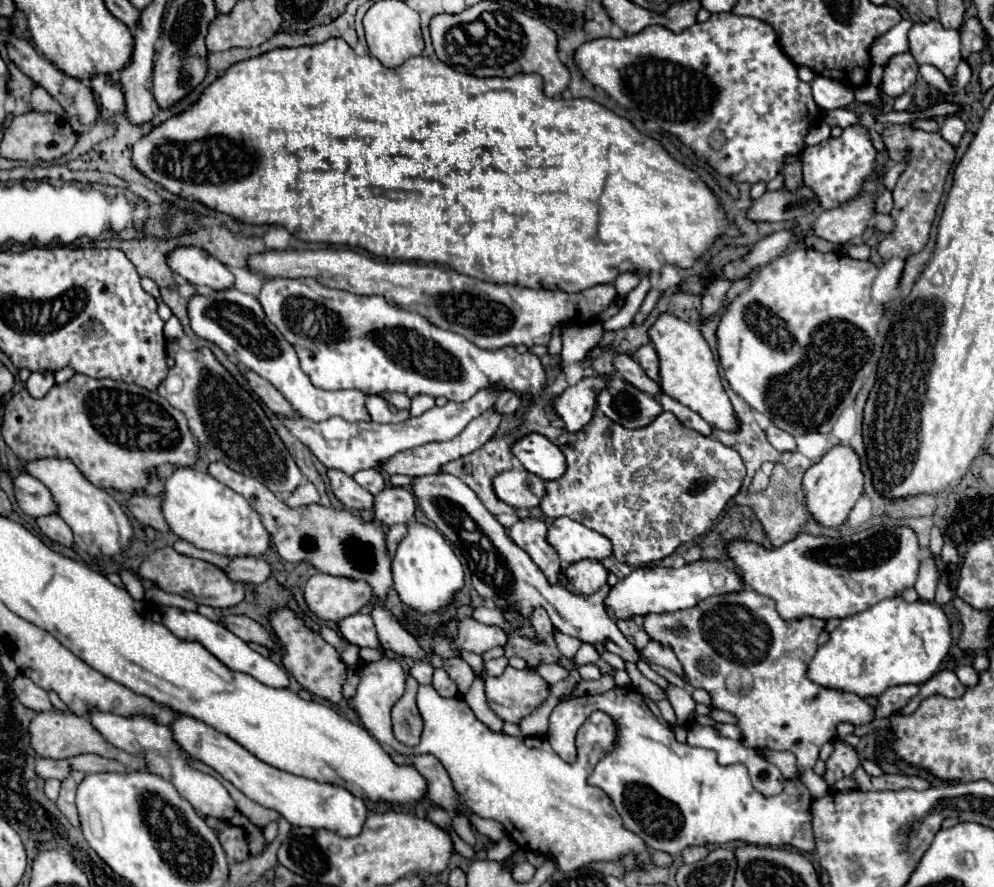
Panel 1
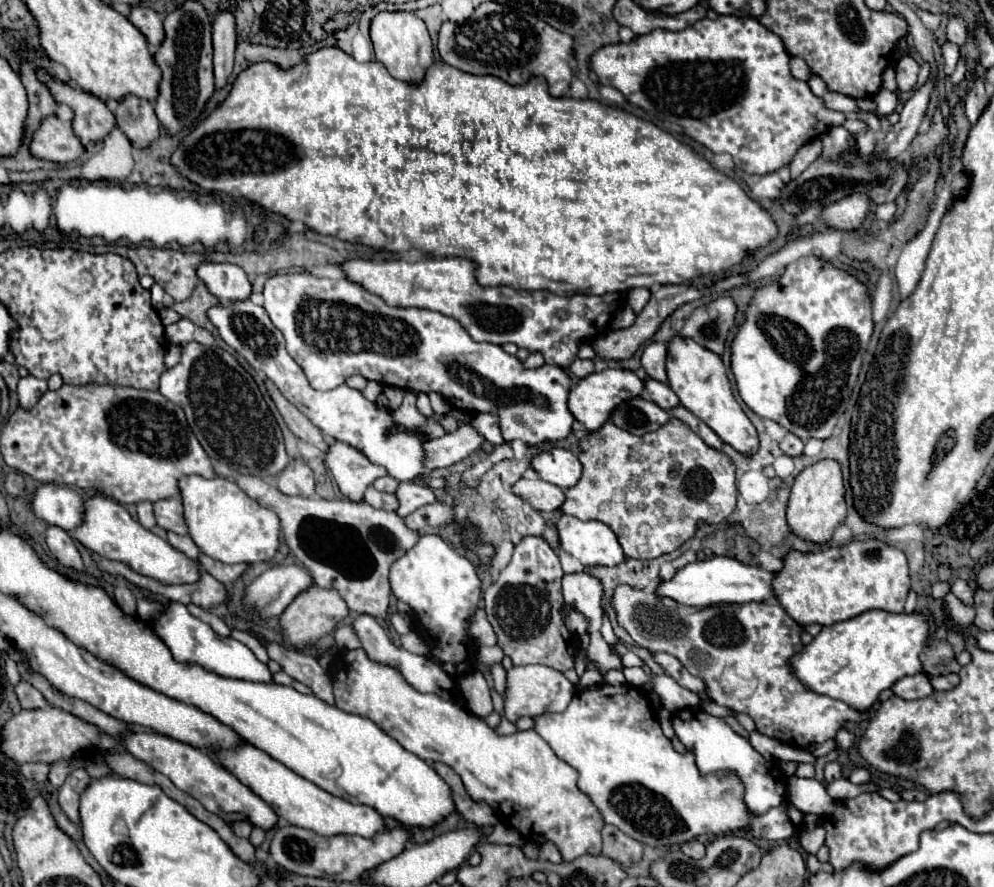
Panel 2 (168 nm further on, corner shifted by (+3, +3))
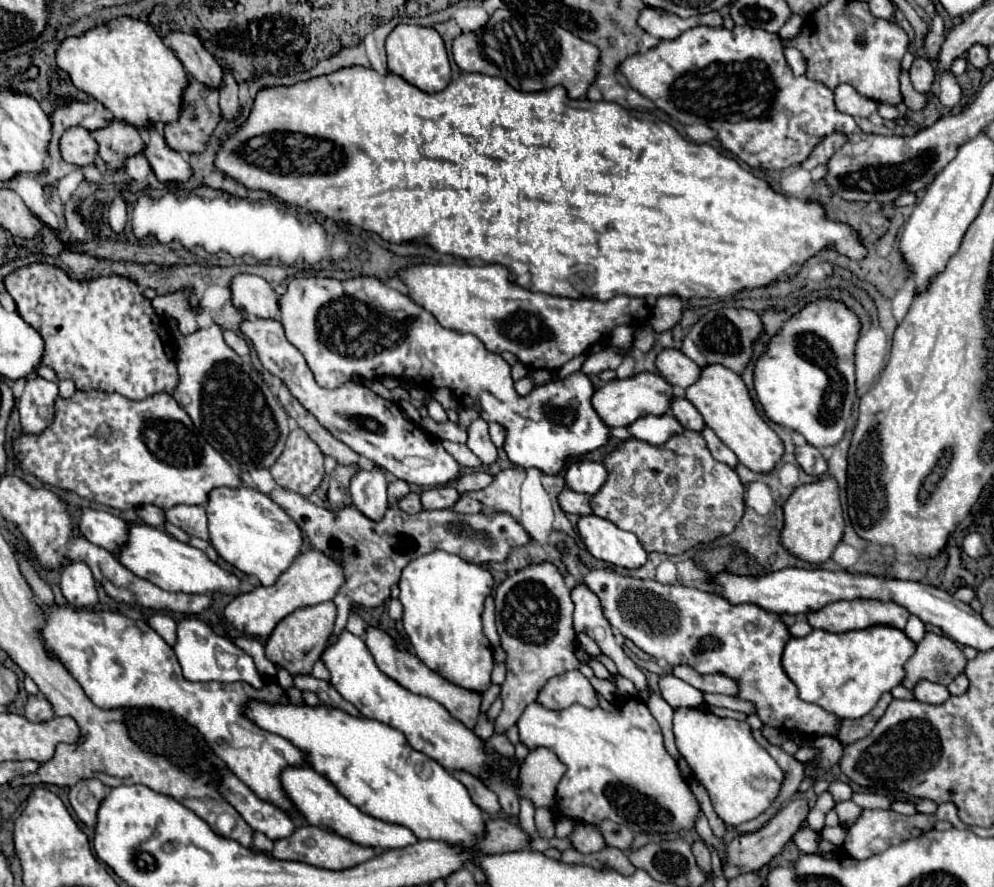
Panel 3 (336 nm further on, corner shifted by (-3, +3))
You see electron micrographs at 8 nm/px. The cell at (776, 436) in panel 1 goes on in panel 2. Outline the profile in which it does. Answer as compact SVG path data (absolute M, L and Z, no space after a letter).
M787 433L785 439L779 443L779 447L785 455L791 455L791 457L797 457L803 453L803 441L793 433Z

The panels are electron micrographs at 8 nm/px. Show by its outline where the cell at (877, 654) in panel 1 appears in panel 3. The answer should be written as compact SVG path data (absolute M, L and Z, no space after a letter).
M887 625L849 631L843 635L813 629L805 637L793 637L783 649L781 665L797 685L801 699L815 703L839 719L867 715L885 691L891 691L905 677L903 665L915 653L915 643L903 631Z

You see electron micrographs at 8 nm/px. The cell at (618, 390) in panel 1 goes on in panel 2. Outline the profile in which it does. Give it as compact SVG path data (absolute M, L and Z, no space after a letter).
M643 397L627 399L611 413L611 421L633 435L645 435L649 431L655 431L665 425L669 417L671 415L667 415L665 409Z

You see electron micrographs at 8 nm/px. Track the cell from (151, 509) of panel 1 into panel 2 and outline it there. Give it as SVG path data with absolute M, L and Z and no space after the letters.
M169 497L169 499L161 499L153 505L153 513L157 519L157 525L163 527L165 531L173 531L179 535L187 535L187 525L183 521L183 511L181 511L181 499Z

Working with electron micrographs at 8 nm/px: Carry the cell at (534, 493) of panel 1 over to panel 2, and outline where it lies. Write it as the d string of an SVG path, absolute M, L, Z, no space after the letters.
M521 477L513 485L513 493L521 495L521 499L529 499L529 503L533 503L533 507L537 507L537 511L555 511L565 501L561 487L547 483L539 477L537 479Z

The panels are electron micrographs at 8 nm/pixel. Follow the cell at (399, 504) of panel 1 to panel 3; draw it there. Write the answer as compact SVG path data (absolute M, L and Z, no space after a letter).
M453 485L431 487L421 493L421 503L425 509L449 509L459 501L459 491Z

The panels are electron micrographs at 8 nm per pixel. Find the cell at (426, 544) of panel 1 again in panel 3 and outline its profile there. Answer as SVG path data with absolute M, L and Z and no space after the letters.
M433 551L427 555L417 557L411 561L401 575L399 581L399 601L403 603L403 629L411 639L415 655L435 673L445 677L447 681L465 687L469 691L483 693L491 685L491 671L493 671L493 651L487 637L481 631L481 613L485 597L493 591L493 577L483 565L467 563L453 553L447 551Z

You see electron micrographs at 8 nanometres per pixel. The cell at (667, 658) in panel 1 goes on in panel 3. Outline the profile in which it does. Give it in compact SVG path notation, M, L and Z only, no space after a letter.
M687 665L673 667L673 675L703 693L723 693L723 695L737 695L739 693L737 683L727 675L701 675Z

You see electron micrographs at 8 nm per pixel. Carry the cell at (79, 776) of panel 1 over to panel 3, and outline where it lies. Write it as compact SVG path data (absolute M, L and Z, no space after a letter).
M99 779L79 781L69 791L69 801L71 801L75 815L91 829L97 823L97 811L101 807L101 801L105 799L105 795L107 795L107 787Z

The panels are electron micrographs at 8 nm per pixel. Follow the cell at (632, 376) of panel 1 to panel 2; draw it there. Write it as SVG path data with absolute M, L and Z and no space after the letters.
M643 379L645 383L645 397L649 397L653 403L657 403L661 409L671 409L675 405L679 405L679 397L671 391L671 387L667 383L657 383L655 379Z

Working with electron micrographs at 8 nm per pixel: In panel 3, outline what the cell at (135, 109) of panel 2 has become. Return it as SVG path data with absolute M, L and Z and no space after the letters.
M151 127L147 131L149 135L149 143L145 147L145 157L149 159L151 169L155 171L157 179L163 183L185 183L191 179L191 165L189 161L177 153L171 151L161 135L159 127Z

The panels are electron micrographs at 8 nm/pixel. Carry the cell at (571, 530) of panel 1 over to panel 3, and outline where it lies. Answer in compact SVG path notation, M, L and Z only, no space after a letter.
M597 515L581 517L577 531L589 553L613 567L637 569L647 561L649 553L643 549L639 539L607 519L601 519Z

